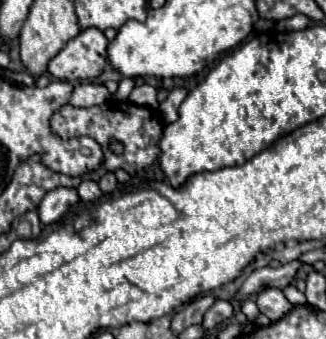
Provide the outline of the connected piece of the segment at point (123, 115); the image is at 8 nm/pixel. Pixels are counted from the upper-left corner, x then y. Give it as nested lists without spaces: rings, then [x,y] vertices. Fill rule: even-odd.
[[[106,101],[100,107],[72,107],[72,105],[64,105],[60,111],[54,113],[52,117],[52,131],[56,135],[60,135],[62,139],[72,139],[72,137],[92,137],[100,143],[100,147],[104,149],[104,163],[96,169],[96,171],[85,174],[85,179],[92,179],[96,182],[102,177],[102,173],[106,171],[116,171],[116,169],[126,169],[130,175],[134,175],[136,171],[152,165],[152,161],[160,155],[160,135],[162,135],[162,123],[158,119],[158,115],[154,115],[148,107],[136,107],[134,103],[128,101]],[[110,139],[118,139],[124,143],[124,153],[122,155],[114,155],[108,149],[108,141]]]

